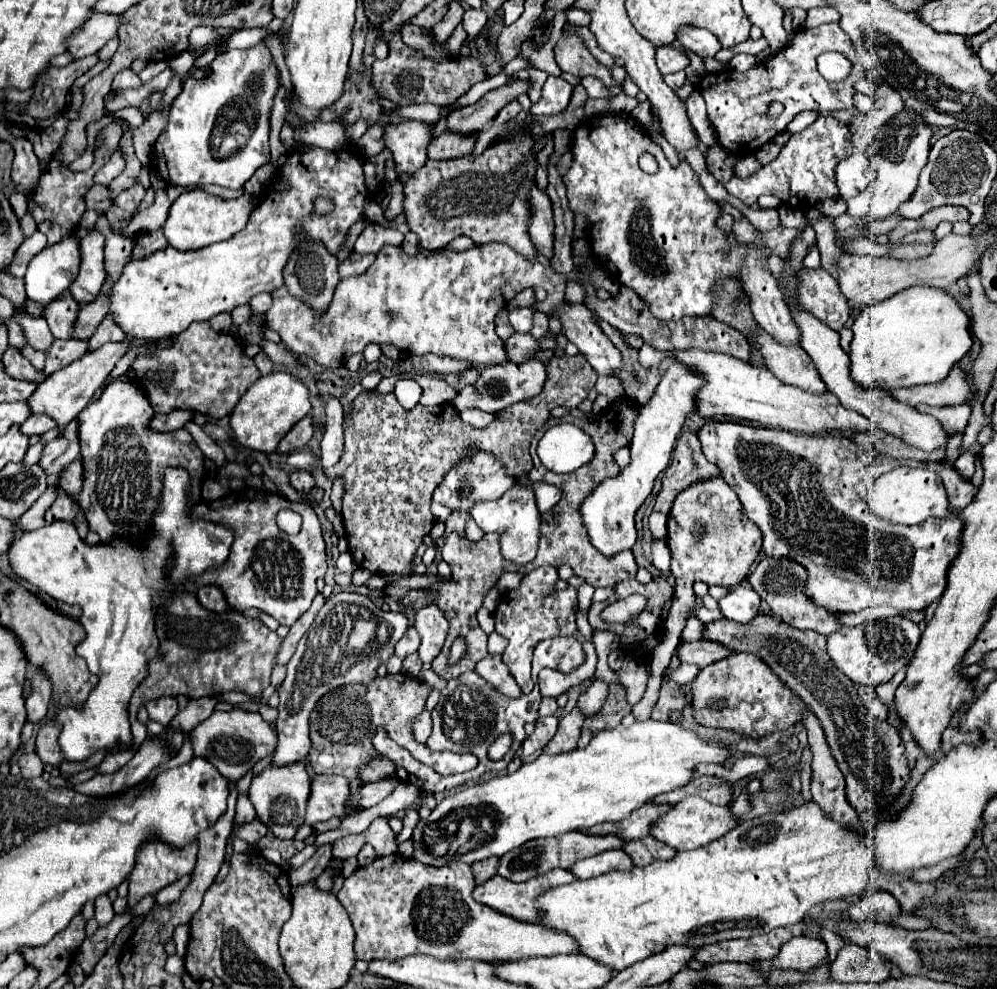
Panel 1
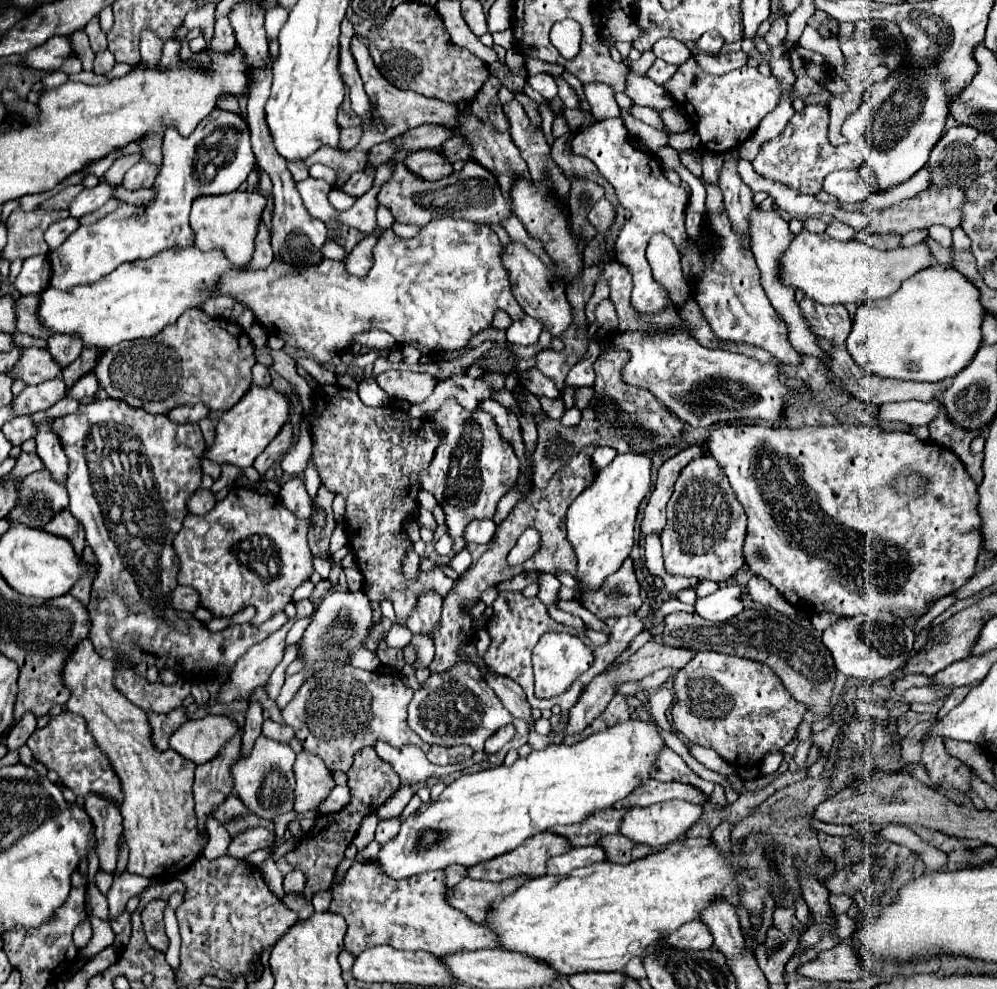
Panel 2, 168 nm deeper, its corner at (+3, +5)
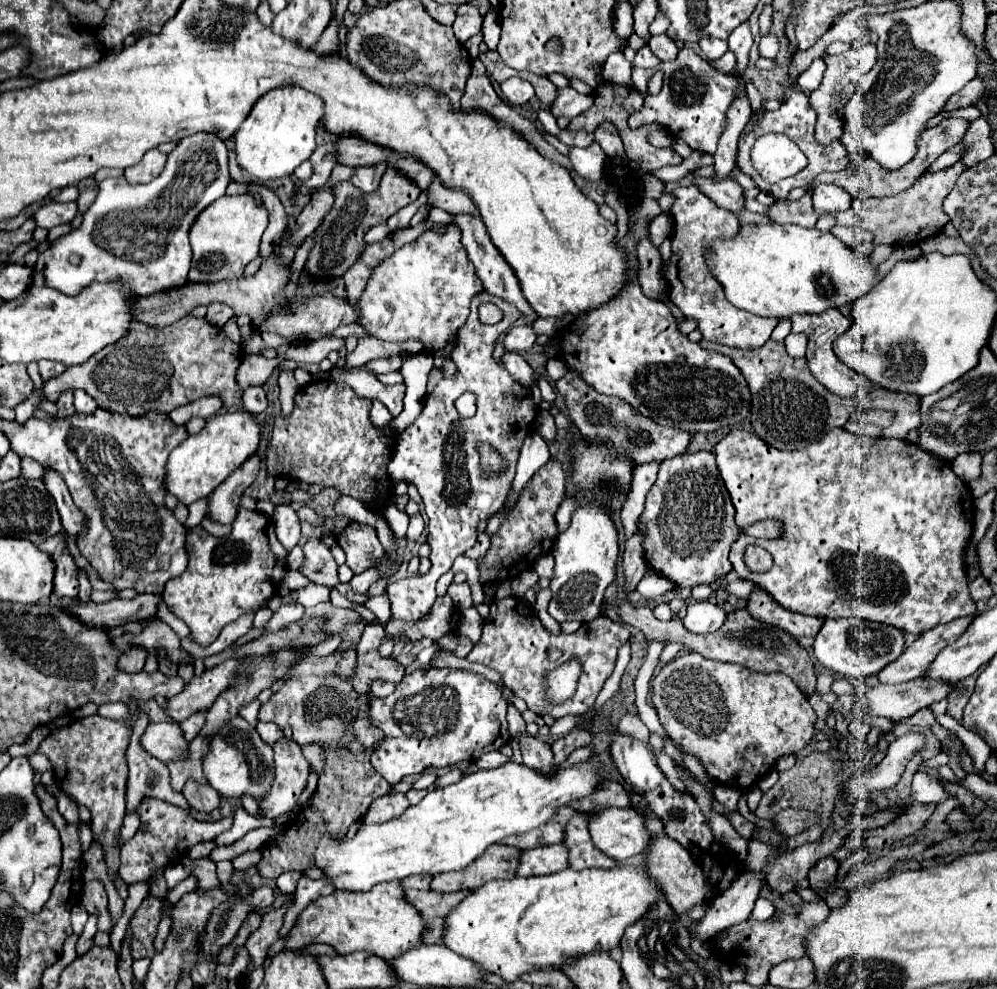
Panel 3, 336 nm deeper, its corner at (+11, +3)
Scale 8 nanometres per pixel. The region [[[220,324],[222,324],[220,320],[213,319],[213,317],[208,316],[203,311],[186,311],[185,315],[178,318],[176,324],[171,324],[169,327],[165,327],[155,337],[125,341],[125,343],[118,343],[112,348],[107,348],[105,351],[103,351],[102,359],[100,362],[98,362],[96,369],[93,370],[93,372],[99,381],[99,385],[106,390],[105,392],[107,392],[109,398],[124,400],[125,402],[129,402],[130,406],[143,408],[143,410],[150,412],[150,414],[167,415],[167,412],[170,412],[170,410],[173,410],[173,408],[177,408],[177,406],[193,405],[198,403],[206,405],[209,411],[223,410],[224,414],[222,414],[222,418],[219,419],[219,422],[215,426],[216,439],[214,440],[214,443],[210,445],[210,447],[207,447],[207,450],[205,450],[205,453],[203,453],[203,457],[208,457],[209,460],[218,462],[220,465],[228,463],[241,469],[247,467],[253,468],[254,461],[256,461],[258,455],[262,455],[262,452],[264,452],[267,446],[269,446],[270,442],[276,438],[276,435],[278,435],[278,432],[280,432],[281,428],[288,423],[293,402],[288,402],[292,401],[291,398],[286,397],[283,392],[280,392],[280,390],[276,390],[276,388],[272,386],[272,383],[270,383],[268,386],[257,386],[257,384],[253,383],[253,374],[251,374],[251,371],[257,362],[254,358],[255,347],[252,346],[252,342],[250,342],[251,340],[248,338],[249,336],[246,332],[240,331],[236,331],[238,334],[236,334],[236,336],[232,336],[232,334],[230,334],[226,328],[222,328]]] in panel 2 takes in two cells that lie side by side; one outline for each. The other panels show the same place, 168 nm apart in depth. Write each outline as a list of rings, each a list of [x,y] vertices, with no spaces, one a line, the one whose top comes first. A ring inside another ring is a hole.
[[[186,311],[176,324],[165,327],[155,337],[125,341],[107,348],[93,372],[109,398],[124,400],[130,406],[143,408],[150,414],[167,415],[177,406],[198,403],[206,405],[209,411],[230,410],[253,384],[251,371],[257,362],[254,358],[255,347],[247,333],[236,331],[238,334],[232,336],[220,324],[220,320],[213,319],[203,311]]]
[[[272,383],[268,386],[251,384],[246,395],[242,396],[238,403],[230,410],[225,410],[222,418],[215,426],[216,439],[207,447],[203,457],[218,462],[218,464],[231,464],[238,468],[253,468],[258,455],[262,455],[270,442],[276,438],[281,428],[288,423],[293,402],[283,392],[276,390]]]

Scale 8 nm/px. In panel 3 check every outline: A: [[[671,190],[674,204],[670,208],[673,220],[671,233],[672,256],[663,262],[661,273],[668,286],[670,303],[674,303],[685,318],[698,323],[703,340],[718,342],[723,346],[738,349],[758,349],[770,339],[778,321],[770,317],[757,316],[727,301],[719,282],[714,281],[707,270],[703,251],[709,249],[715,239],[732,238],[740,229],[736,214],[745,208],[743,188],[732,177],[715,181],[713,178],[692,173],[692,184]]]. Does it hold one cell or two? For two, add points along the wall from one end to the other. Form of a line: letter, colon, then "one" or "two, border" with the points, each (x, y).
A: two, border (691, 184), (694, 184), (715, 203), (735, 214)

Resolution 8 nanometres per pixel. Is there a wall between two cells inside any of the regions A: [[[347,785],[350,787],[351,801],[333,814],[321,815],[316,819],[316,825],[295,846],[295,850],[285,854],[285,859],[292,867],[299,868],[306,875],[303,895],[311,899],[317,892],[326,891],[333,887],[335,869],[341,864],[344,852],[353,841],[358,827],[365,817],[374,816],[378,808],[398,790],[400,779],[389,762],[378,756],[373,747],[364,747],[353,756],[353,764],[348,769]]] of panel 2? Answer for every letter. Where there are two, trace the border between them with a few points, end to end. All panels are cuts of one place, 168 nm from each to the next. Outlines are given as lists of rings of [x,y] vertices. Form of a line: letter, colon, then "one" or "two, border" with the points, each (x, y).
A: one

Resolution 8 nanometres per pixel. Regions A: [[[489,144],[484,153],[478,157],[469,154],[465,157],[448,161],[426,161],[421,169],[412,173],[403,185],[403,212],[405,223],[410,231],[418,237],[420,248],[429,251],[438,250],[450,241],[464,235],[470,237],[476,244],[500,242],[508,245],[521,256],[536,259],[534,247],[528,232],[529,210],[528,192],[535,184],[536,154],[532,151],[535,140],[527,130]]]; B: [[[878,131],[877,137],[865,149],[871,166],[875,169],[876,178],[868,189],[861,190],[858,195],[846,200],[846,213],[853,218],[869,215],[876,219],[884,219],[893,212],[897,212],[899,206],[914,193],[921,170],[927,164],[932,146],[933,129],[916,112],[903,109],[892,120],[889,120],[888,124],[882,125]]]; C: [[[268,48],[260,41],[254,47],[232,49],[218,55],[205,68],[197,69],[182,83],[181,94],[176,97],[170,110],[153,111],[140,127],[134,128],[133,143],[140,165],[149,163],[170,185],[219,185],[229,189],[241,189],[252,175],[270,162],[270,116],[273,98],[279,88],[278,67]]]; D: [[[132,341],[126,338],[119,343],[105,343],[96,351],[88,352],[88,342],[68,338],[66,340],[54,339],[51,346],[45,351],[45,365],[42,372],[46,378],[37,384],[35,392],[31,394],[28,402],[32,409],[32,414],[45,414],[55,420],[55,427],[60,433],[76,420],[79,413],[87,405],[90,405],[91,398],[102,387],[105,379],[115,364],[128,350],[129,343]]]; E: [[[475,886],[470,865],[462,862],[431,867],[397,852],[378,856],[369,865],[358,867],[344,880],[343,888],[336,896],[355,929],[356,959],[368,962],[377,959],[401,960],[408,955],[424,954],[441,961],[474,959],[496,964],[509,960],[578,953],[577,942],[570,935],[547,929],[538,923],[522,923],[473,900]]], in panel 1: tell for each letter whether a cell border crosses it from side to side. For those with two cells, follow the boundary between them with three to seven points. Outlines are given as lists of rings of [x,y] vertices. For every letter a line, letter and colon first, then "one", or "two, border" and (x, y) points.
A: one
B: one
C: two, border (169, 110), (167, 124), (154, 142), (150, 162)
D: two, border (87, 352), (66, 365), (46, 376)
E: one

